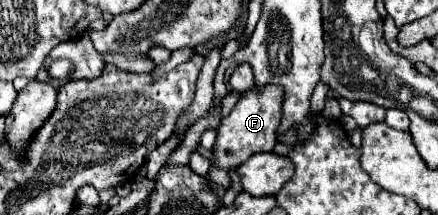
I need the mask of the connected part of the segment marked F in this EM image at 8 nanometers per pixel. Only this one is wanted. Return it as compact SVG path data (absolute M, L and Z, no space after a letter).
M254 86L252 90L240 94L238 104L230 112L230 116L222 120L218 128L218 136L214 144L216 164L224 170L230 170L244 164L256 152L270 152L278 142L276 130L280 126L282 102L284 102L284 90L280 90L280 86Z

